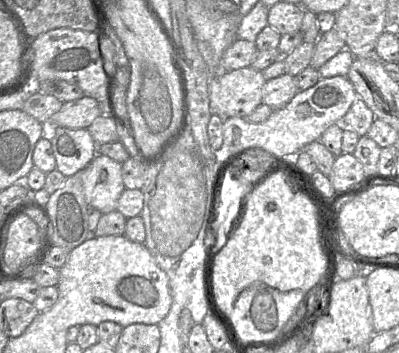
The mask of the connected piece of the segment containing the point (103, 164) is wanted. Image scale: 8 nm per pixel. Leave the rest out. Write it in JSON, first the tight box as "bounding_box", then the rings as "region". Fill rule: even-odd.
{"bounding_box":[82,154,125,214],"region":[[[96,154],[82,169],[82,186],[90,207],[102,214],[117,210],[119,198],[125,189],[122,164],[106,155]]]}

